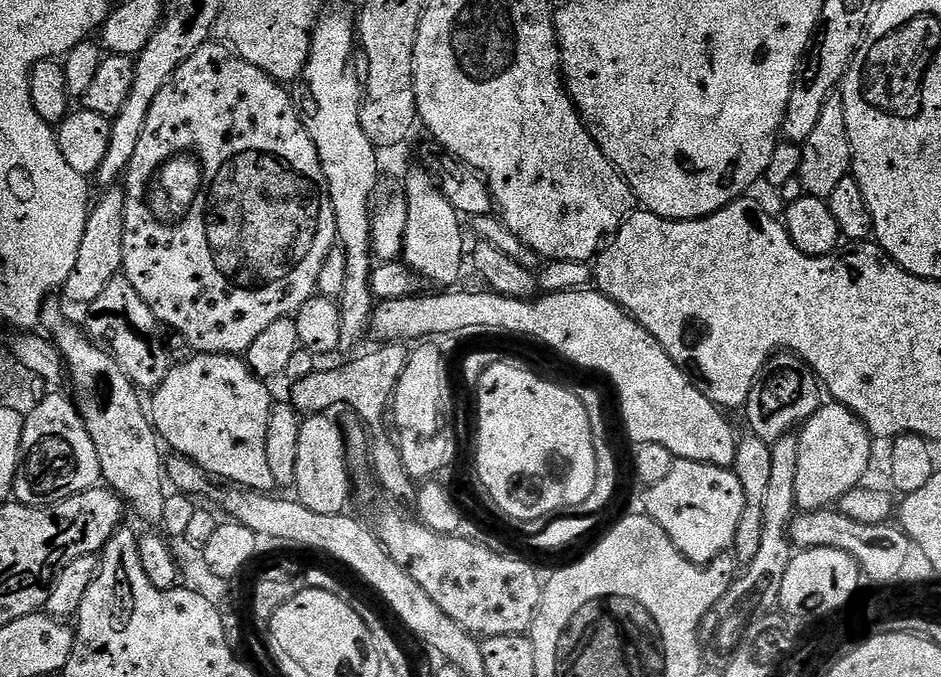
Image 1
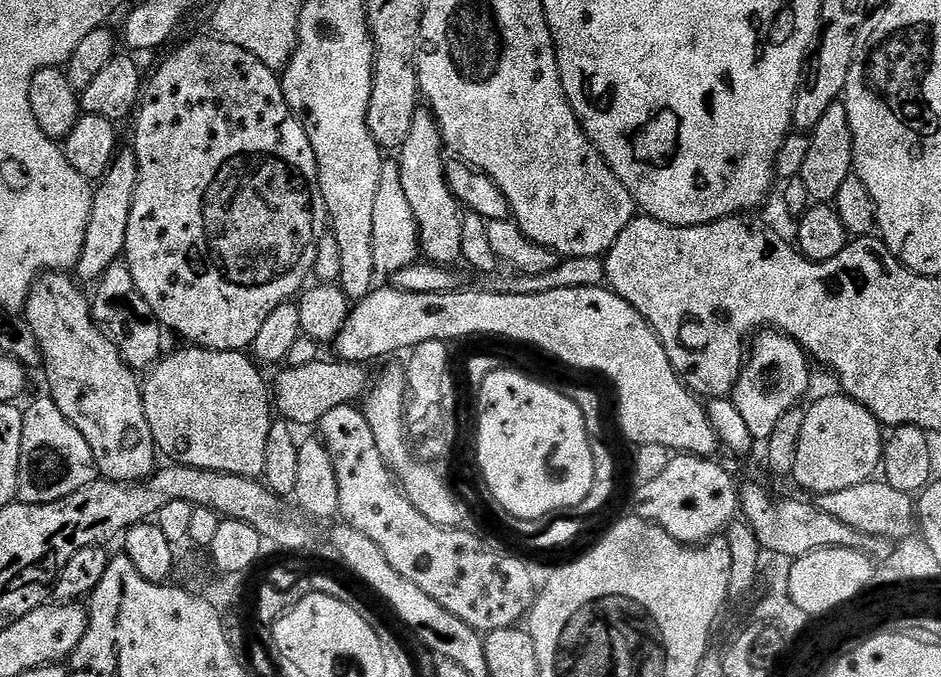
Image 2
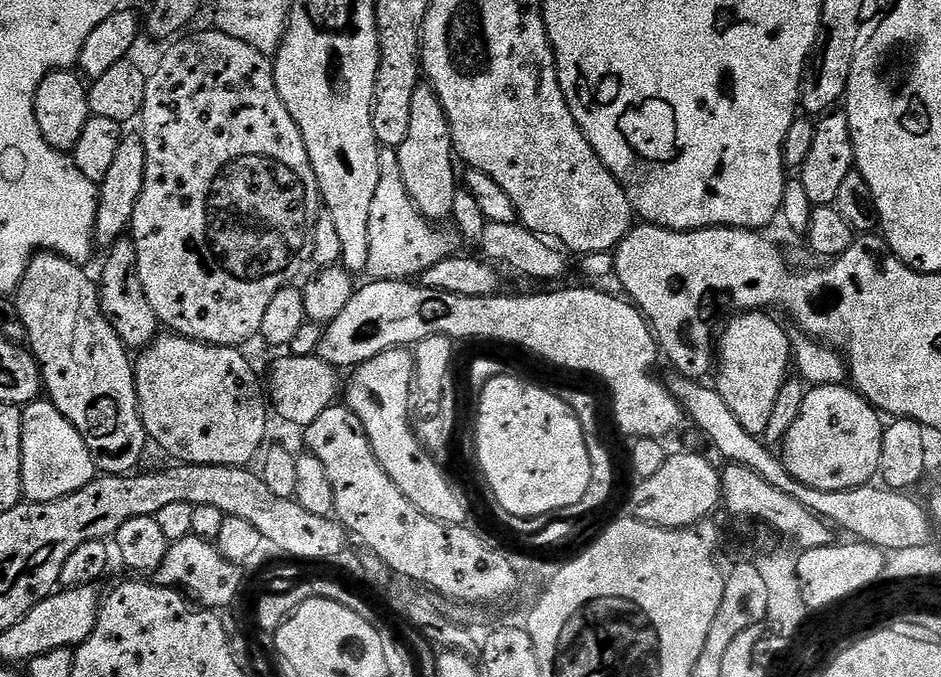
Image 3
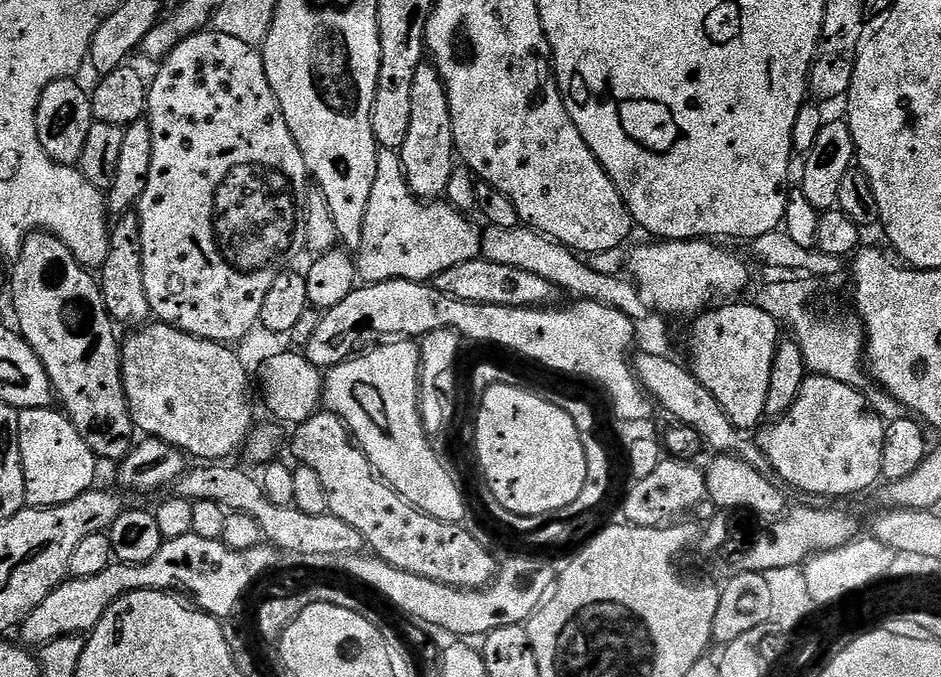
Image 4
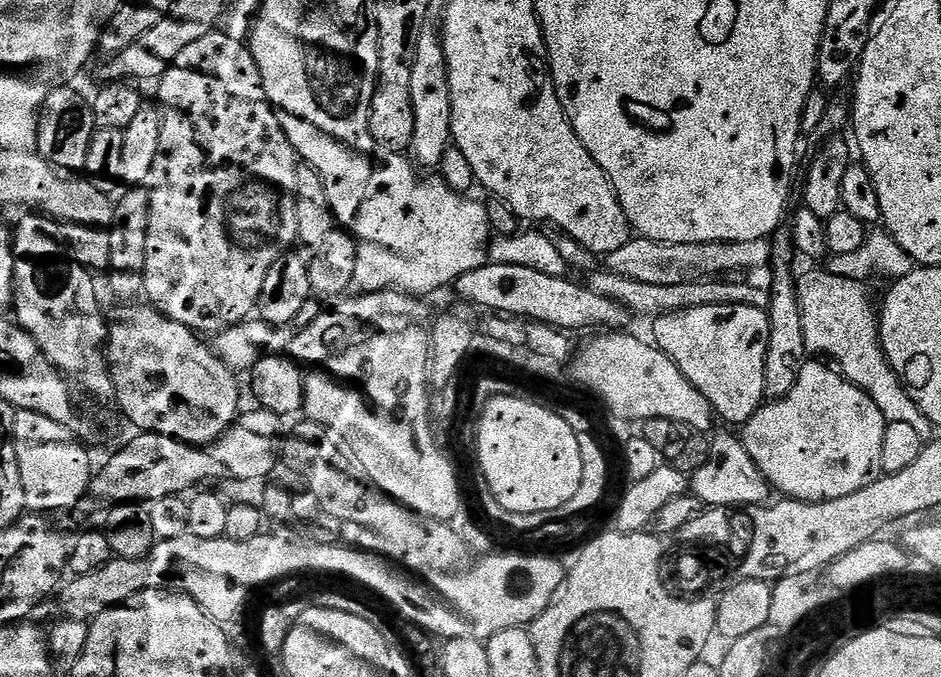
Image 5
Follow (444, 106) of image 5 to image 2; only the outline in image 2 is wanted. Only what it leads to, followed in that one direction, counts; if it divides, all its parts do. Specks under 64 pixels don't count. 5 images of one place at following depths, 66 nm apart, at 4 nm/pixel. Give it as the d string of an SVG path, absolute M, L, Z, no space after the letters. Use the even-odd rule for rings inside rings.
M417 107L414 122L410 122L410 134L398 149L400 181L410 202L410 210L420 231L420 251L425 261L445 266L455 265L461 259L462 250L462 206L450 190L444 173L446 145L436 125L436 117L427 107Z

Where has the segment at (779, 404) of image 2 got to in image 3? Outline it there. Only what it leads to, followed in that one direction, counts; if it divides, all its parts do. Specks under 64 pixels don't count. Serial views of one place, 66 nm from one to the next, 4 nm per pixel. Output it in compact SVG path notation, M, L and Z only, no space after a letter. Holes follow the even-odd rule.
M764 310L746 312L733 315L728 329L718 336L718 372L720 377L714 381L717 392L722 394L726 406L734 410L734 418L746 426L751 436L763 437L766 430L766 422L770 422L770 414L774 410L774 402L778 402L778 394L782 390L784 381L789 379L790 369L793 367L792 359L793 337L784 333L784 328L775 320L775 315Z

